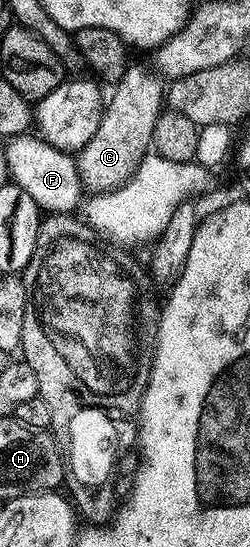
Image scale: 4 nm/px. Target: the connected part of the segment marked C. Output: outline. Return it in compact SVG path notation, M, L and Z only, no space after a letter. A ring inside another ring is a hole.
M136 65L126 68L112 91L114 93L110 101L108 98L99 127L91 141L87 141L87 145L76 156L82 188L89 193L114 191L137 172L143 157L150 154L155 121L165 103L162 80L150 70L145 71Z

